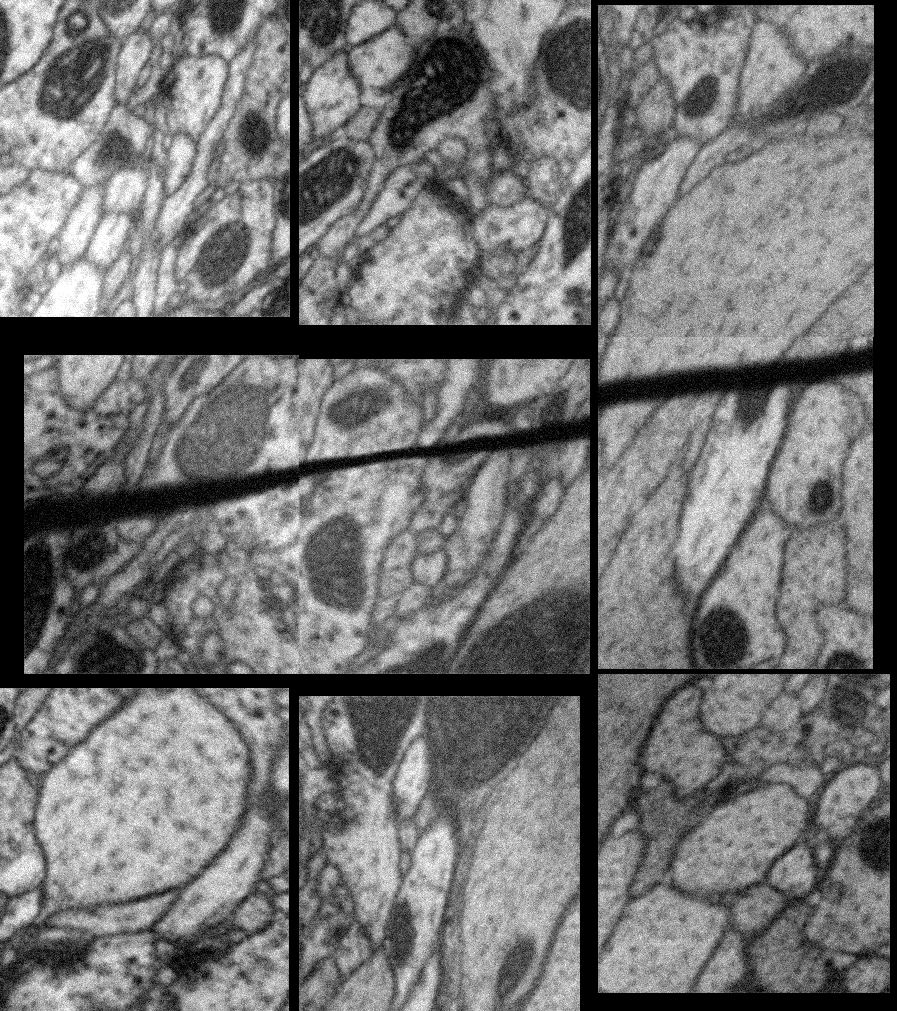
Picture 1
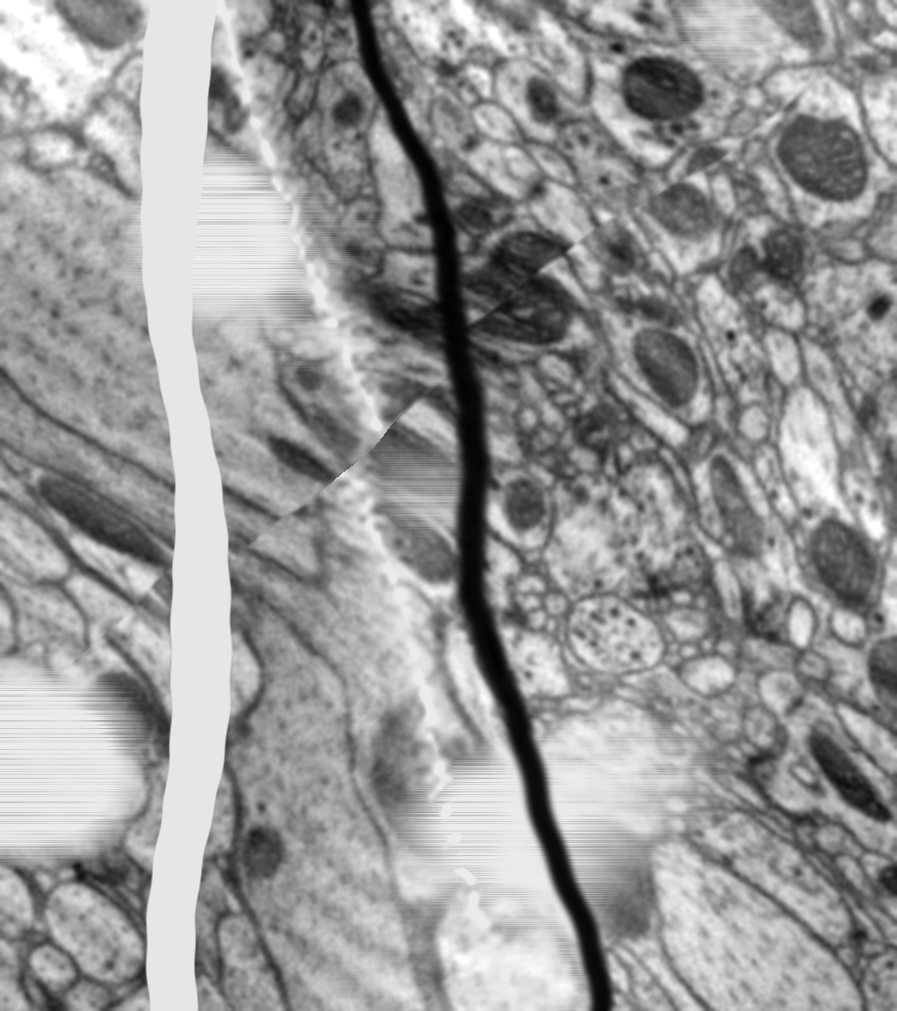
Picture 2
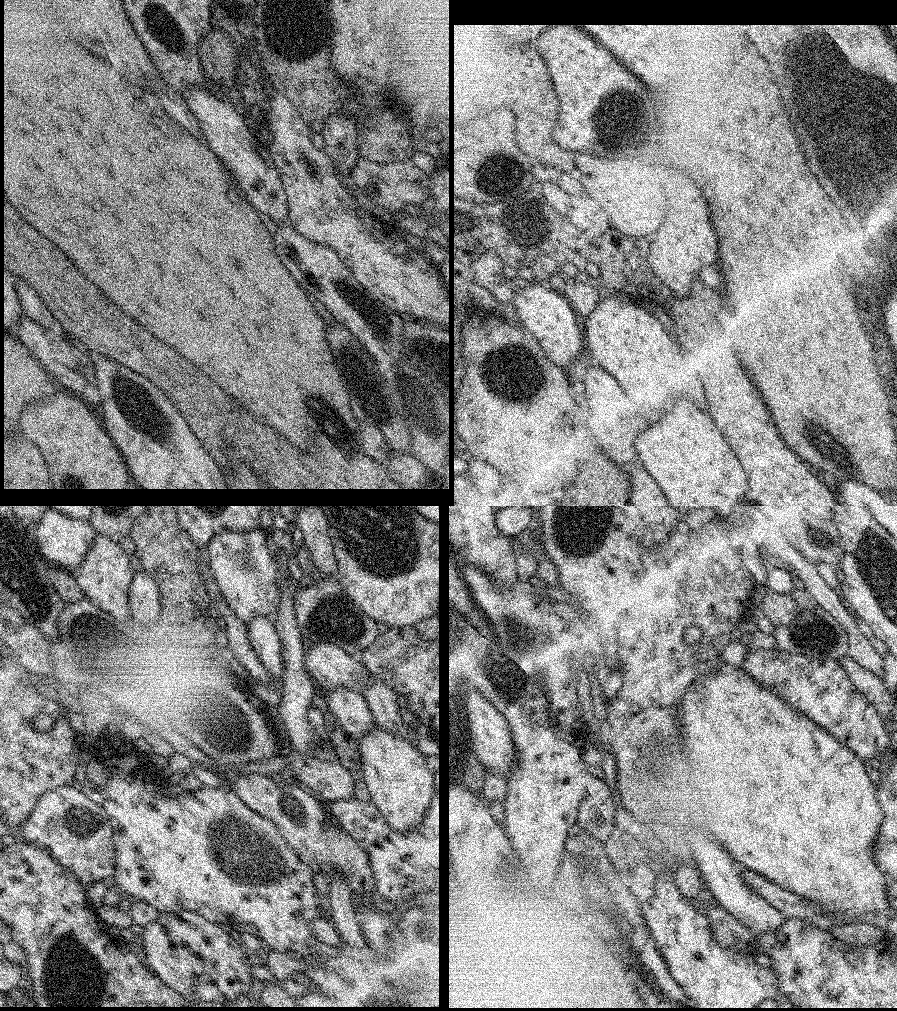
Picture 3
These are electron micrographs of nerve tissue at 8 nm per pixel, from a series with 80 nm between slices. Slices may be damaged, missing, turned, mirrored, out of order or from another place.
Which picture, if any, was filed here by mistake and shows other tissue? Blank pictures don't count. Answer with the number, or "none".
none

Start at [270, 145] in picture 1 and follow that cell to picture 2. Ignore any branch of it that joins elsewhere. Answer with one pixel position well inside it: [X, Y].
[606, 174]

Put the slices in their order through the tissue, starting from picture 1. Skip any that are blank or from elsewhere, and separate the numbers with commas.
1, 3, 2

